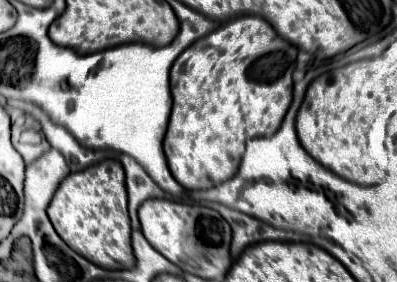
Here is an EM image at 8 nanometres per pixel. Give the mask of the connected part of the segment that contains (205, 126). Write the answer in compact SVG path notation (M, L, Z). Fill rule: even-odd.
M239 16L233 18L229 22L225 22L223 26L219 26L217 30L213 30L211 34L207 34L205 38L199 38L197 42L193 42L173 64L171 68L171 96L173 96L173 110L169 116L169 126L167 126L167 134L165 134L165 142L163 142L163 150L167 156L167 164L169 170L173 174L173 178L187 190L207 190L213 188L225 180L231 180L237 174L239 162L243 160L243 151L247 150L247 142L253 138L263 138L271 136L275 130L279 130L283 116L287 114L291 100L293 100L293 80L291 74L295 70L295 58L297 58L297 48L293 44L289 44L287 40L283 40L281 36L277 36L277 32L271 28L271 24L267 24L263 18L259 16Z

